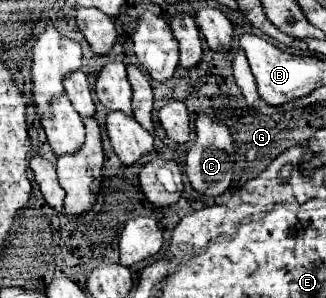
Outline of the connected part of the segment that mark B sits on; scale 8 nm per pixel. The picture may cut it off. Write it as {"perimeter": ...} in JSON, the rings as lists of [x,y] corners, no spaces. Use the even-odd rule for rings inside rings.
{"perimeter":[[[243,33],[237,43],[249,59],[249,67],[255,75],[259,95],[263,101],[267,101],[269,105],[283,105],[283,103],[289,103],[289,101],[309,93],[309,73],[305,73],[305,57],[303,55],[287,53],[287,51],[279,49],[277,45],[269,43],[267,39],[251,35],[251,33]]]}

